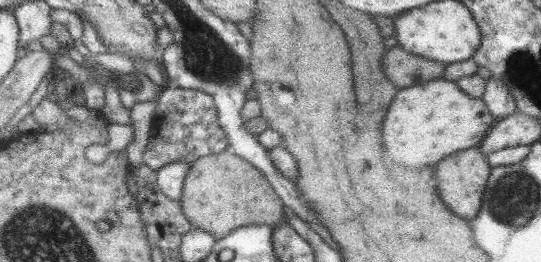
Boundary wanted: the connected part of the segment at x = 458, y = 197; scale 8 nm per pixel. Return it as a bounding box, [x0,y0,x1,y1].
[434,146,490,220]

